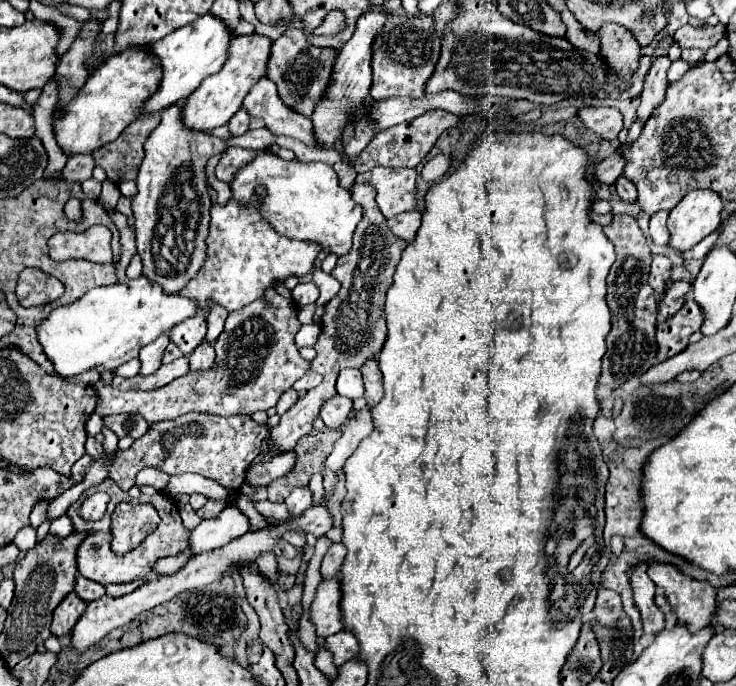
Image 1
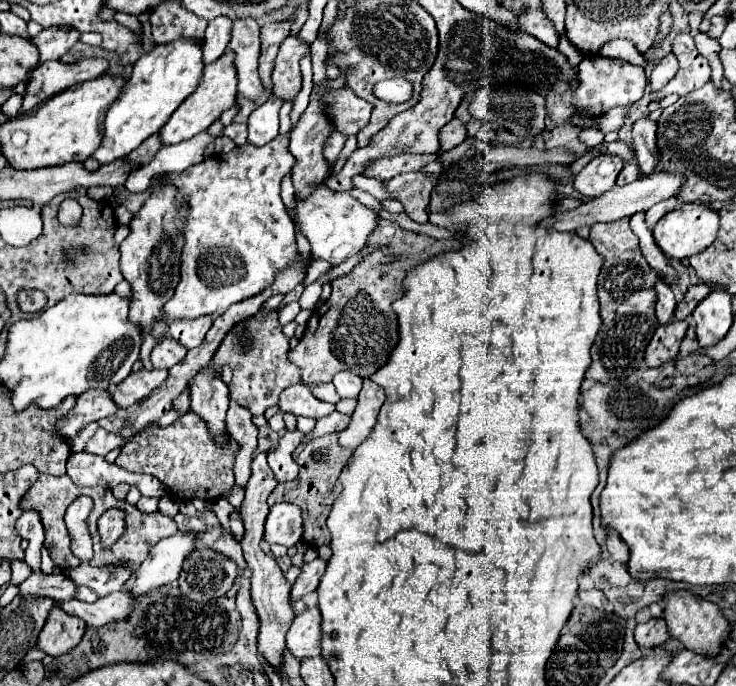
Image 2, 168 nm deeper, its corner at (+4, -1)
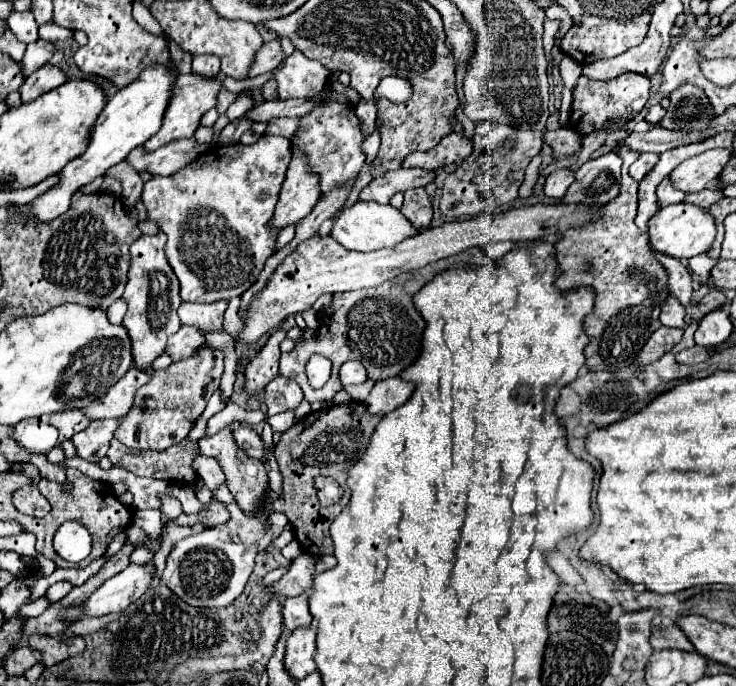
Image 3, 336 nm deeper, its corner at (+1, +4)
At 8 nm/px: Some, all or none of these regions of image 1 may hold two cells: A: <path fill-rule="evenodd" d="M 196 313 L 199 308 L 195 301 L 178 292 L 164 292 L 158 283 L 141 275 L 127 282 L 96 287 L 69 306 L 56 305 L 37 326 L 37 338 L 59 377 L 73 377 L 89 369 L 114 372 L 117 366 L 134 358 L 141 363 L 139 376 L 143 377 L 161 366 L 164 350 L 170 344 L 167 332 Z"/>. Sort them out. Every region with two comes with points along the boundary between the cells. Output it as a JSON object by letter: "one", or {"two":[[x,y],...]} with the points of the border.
{"A":{"two":[[166,333],[162,333],[144,345],[139,350],[137,357]]}}

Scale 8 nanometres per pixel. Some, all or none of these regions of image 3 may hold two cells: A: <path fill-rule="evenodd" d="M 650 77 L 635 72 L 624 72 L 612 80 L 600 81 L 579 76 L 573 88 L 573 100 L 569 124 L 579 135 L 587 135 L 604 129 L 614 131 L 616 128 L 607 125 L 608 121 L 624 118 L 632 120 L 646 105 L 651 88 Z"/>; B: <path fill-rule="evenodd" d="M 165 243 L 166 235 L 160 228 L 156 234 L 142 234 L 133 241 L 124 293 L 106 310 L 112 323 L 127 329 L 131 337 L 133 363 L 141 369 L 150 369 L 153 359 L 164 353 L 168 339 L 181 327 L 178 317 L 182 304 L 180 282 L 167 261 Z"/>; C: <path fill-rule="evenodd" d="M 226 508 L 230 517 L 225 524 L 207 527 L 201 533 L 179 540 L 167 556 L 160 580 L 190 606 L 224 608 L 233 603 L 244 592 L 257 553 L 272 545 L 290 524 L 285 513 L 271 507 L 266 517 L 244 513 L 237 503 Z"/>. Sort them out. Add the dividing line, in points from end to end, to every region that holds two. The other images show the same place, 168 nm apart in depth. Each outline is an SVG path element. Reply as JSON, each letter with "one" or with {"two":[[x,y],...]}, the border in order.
{"A":"one","B":{"two":[[121,297],[127,305],[121,321],[122,324]]},"C":"one"}

